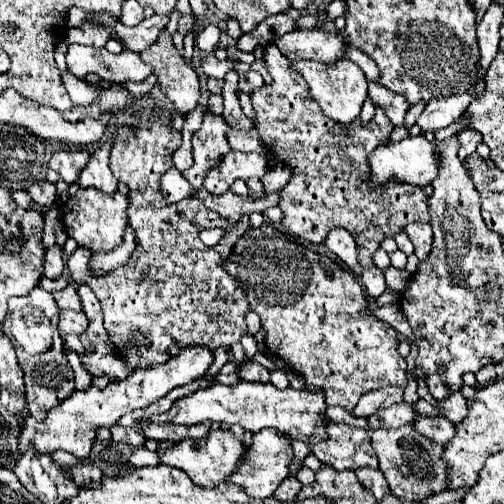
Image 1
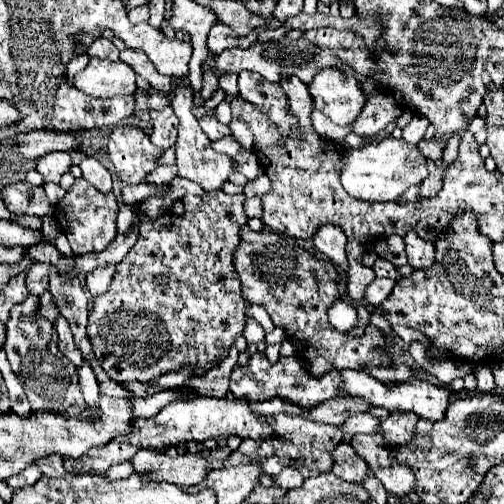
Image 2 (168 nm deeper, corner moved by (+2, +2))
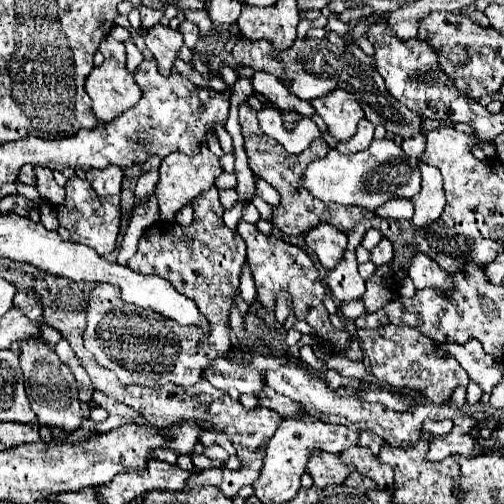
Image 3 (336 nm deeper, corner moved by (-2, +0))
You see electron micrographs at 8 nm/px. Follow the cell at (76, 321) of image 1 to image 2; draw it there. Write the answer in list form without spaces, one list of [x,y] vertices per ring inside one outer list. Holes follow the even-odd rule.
[[[57,317],[55,329],[59,333],[59,349],[61,349],[61,353],[65,353],[75,363],[75,367],[79,367],[81,365],[81,353],[79,353],[79,349],[75,345],[69,323],[65,323],[65,317]]]

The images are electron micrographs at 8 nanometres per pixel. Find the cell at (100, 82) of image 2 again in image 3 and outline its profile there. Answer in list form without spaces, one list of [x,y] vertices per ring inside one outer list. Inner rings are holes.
[[[111,59],[89,73],[85,89],[93,101],[91,111],[99,123],[111,123],[141,99],[141,89],[133,75]]]

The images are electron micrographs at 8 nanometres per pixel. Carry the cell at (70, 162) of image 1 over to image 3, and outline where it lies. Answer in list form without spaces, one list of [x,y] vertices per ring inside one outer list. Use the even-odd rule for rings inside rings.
[[[35,167],[35,179],[37,179],[35,187],[37,187],[43,201],[51,203],[53,207],[57,207],[57,205],[61,205],[65,201],[65,189],[55,183],[51,169]]]

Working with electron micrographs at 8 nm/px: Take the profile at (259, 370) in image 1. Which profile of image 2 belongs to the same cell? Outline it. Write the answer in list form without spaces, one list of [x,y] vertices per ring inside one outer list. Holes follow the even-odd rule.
[[[259,351],[249,357],[245,367],[233,369],[231,391],[235,397],[245,397],[245,399],[253,397],[253,401],[267,401],[274,397],[283,397],[301,407],[315,407],[325,399],[331,399],[337,395],[351,395],[351,397],[363,397],[371,405],[385,407],[389,411],[413,411],[421,419],[427,419],[433,423],[441,421],[445,417],[445,407],[449,405],[449,395],[451,395],[445,387],[437,387],[437,385],[431,385],[421,379],[411,379],[405,383],[397,383],[395,387],[385,387],[381,381],[377,381],[375,377],[371,377],[365,371],[345,371],[345,375],[327,373],[327,375],[323,375],[323,379],[315,379],[315,377],[307,375],[307,371],[303,369],[303,365],[297,357],[281,357],[275,365],[271,365],[267,361],[267,357]]]

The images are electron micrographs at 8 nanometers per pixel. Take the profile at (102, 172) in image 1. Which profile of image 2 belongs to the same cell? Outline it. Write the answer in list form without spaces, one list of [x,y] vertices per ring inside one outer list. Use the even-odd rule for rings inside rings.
[[[83,157],[81,161],[81,171],[83,177],[101,193],[109,193],[111,191],[111,173],[95,159],[95,157]]]

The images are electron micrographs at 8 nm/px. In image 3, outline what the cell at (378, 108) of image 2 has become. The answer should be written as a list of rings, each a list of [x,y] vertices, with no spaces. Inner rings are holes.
[[[363,119],[363,121],[359,123],[359,129],[357,129],[355,137],[351,137],[349,141],[337,143],[335,149],[337,149],[339,153],[357,153],[357,151],[365,151],[365,149],[371,145],[371,141],[373,141],[373,129],[375,129],[373,123],[367,121],[367,119]]]

